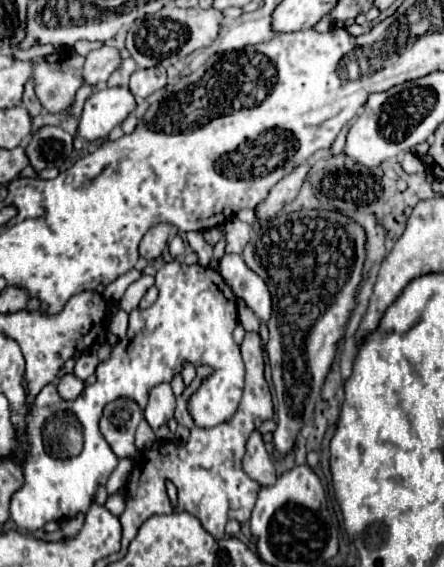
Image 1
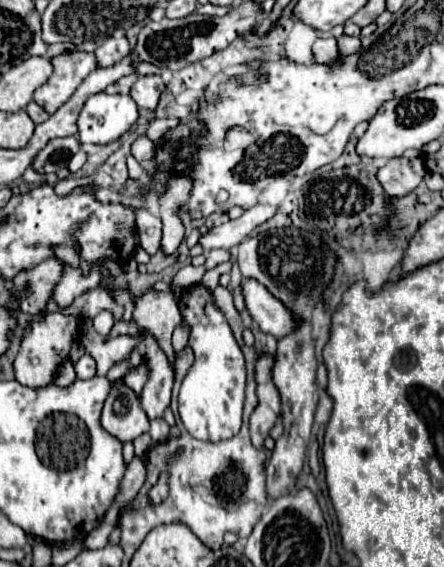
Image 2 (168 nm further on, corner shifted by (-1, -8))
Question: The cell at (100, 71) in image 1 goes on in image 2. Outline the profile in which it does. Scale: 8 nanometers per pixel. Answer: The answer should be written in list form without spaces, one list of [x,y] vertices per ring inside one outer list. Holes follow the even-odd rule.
[[[122,35],[120,39],[106,39],[98,49],[96,49],[96,59],[100,67],[110,67],[114,63],[118,63],[120,59],[124,59],[130,51],[130,43],[126,39],[126,35]]]

